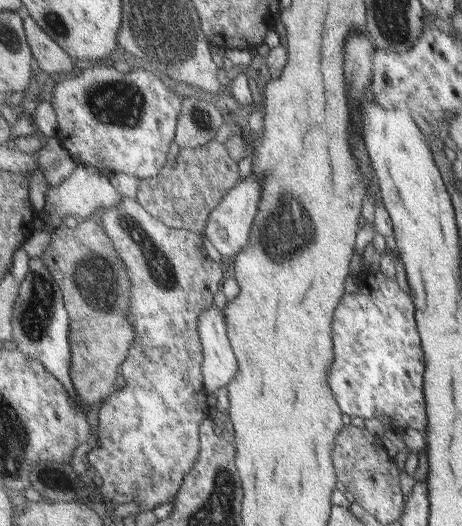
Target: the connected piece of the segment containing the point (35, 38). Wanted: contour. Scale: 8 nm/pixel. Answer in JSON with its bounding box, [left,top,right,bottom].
[18,8,76,74]

